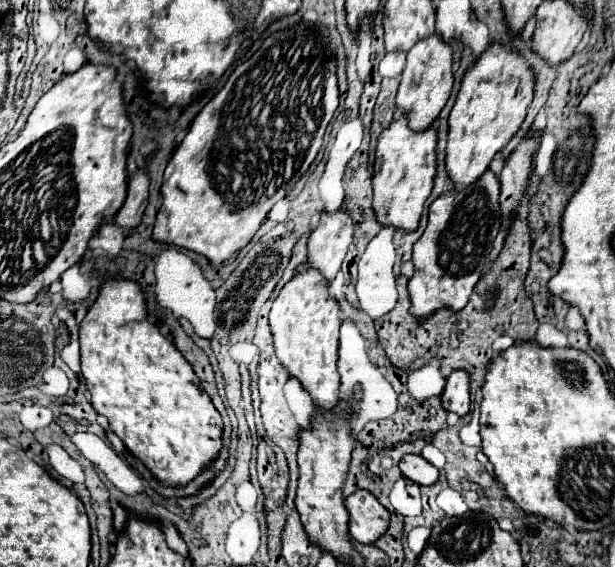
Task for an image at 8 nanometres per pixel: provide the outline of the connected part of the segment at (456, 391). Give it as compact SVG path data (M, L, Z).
M463 370L453 372L447 378L441 402L447 412L455 412L457 416L465 416L469 412L469 376Z

